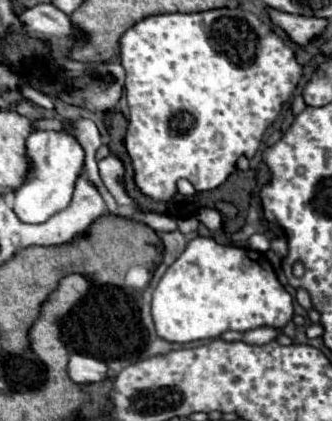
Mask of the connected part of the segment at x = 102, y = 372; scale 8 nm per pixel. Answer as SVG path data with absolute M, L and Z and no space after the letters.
M71 355L69 377L75 383L99 383L107 379L107 365L95 357Z

